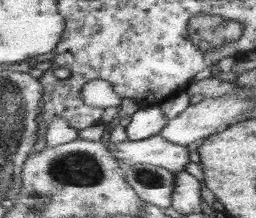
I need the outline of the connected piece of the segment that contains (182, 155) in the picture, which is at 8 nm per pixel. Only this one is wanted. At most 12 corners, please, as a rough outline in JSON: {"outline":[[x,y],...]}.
{"outline":[[162,134],[111,146],[126,168],[148,163],[179,172],[190,163],[188,149]]}

